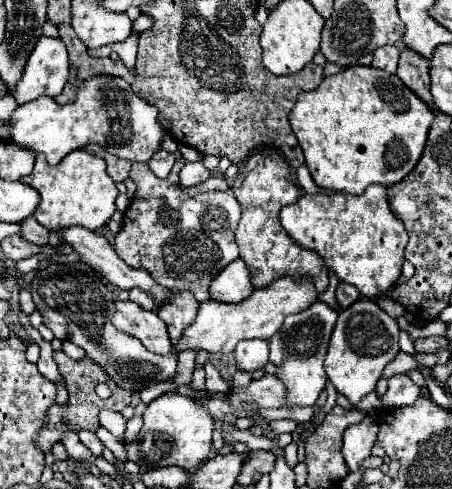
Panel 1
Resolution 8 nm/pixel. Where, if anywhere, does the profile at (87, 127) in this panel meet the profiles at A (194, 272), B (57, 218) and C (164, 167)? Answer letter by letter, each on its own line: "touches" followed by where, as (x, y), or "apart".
A: touches (139, 162)
B: touches (62, 159)
C: touches (153, 154)

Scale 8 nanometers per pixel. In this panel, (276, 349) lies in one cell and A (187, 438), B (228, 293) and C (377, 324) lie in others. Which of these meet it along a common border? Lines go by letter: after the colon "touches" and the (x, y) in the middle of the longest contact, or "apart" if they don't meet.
A: apart
B: apart
C: touches (327, 348)

